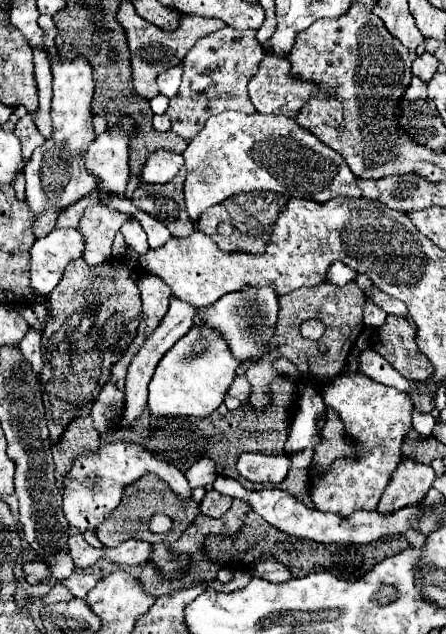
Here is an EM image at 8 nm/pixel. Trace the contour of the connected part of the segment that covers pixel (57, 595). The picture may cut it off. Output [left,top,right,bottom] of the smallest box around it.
[44,583,72,603]

